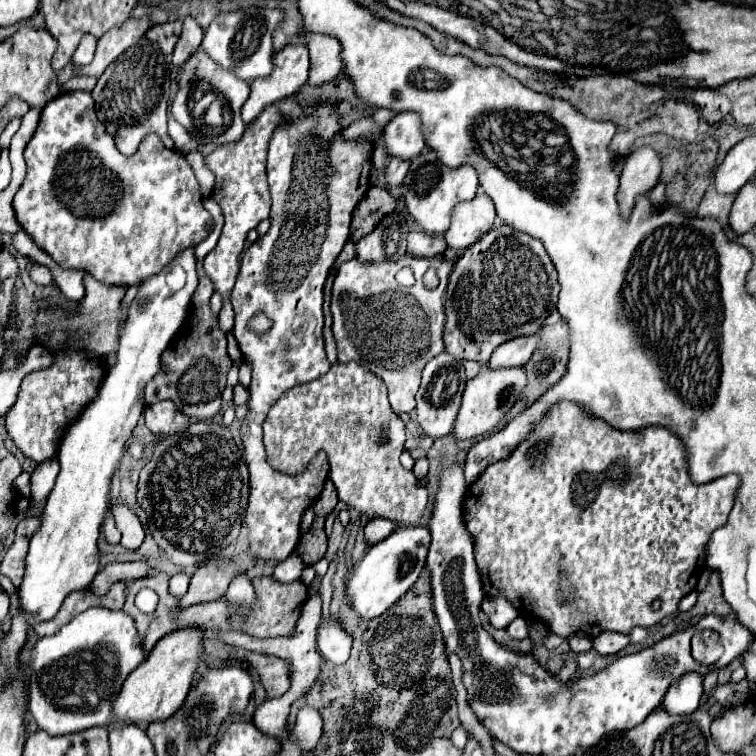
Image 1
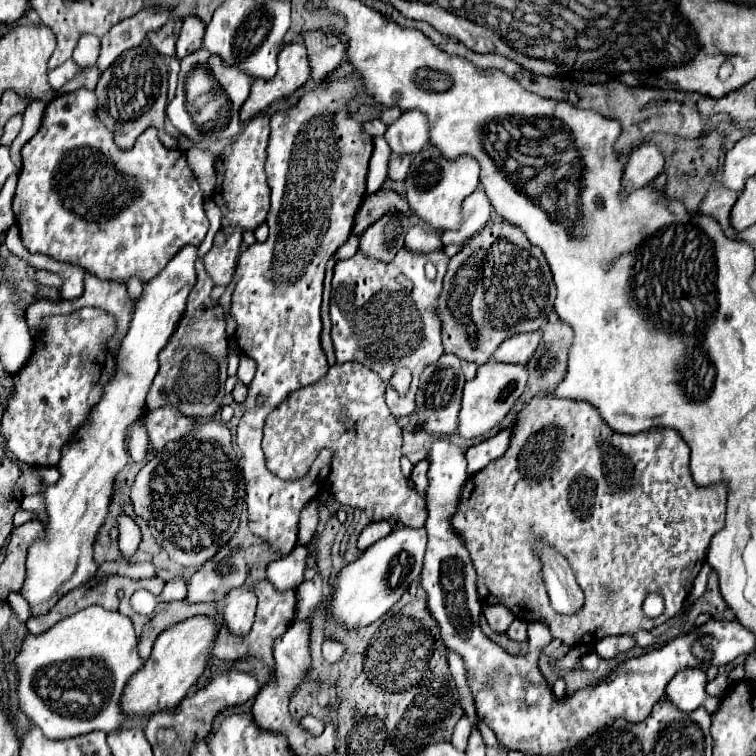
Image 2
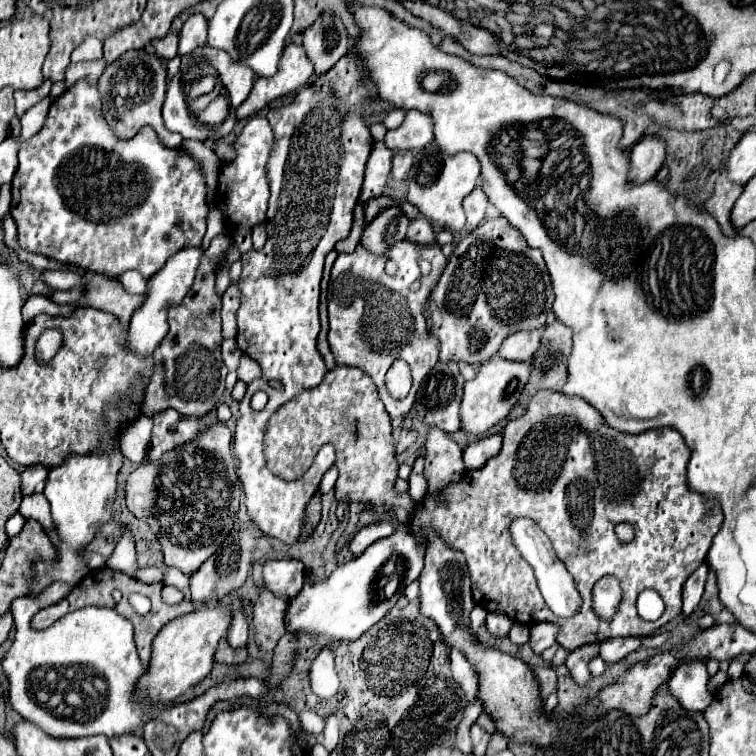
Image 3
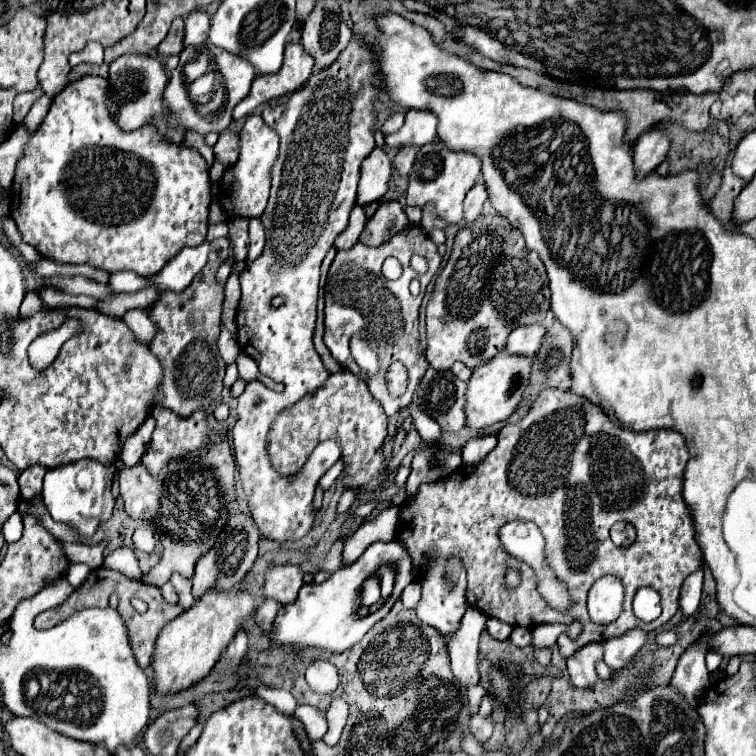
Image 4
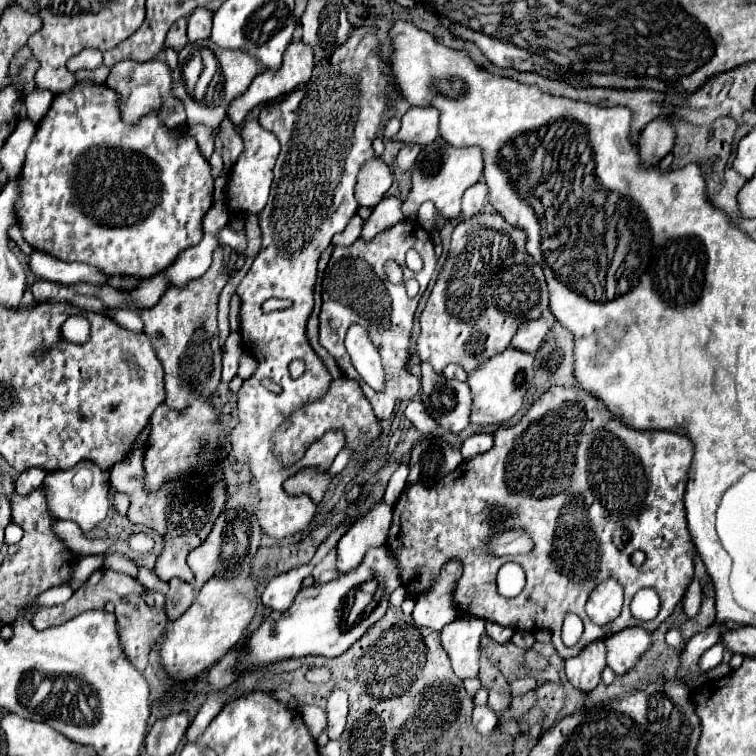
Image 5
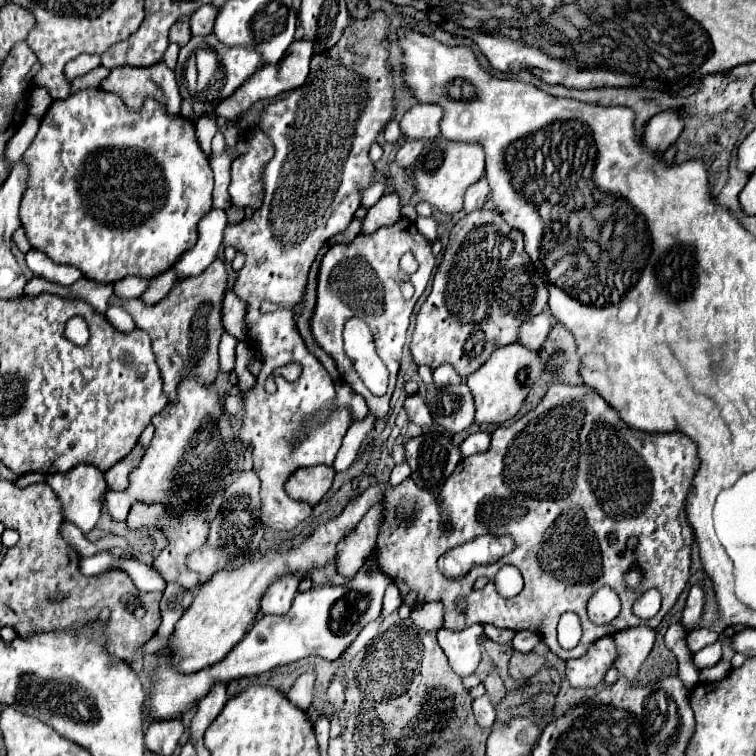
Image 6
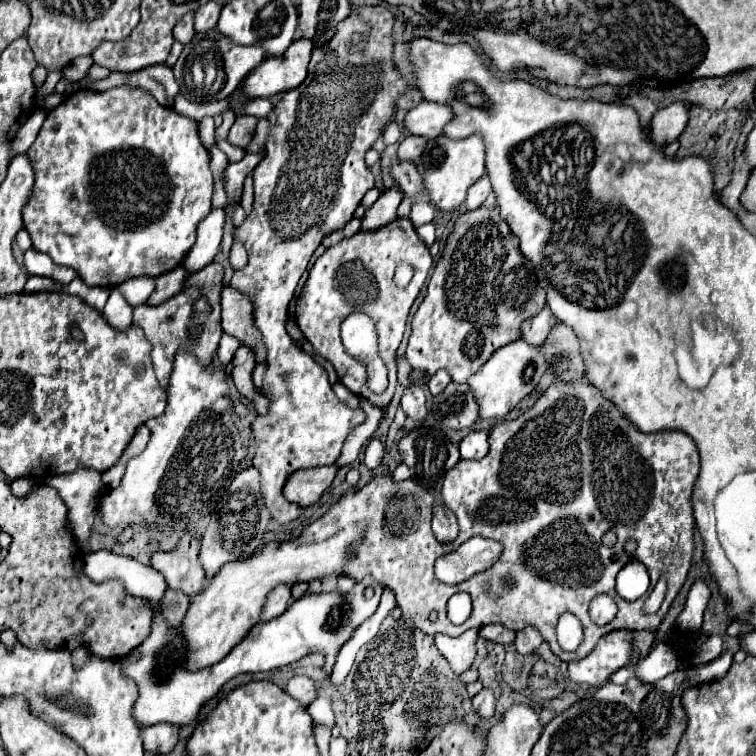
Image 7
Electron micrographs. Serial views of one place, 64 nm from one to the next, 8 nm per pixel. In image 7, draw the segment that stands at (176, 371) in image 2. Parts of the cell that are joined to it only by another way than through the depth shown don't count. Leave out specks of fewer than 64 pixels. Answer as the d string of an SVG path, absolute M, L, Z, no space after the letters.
M212 262L202 270L190 274L184 282L184 288L168 302L160 306L136 306L134 308L134 324L138 324L148 340L152 342L152 362L154 362L154 372L160 384L168 388L168 376L172 372L174 364L174 354L180 344L188 344L208 364L212 360L218 340L222 336L222 326L220 326L220 290L222 290L222 276L224 276L223 267Z

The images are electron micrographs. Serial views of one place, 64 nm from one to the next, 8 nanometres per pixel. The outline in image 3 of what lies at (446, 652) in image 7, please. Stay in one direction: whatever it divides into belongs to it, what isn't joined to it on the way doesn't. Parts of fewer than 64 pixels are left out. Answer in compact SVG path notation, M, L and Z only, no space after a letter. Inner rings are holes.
M476 606L472 612L470 612L470 632L476 636L476 632L478 632L478 628L484 624L484 620L486 620L486 610L484 608L480 608L480 606ZM450 648L450 666L452 666L452 674L454 680L460 684L460 688L466 692L468 702L472 702L476 698L478 692L478 684L476 684L476 672L472 662L468 660L468 656L464 652L460 652L458 648Z

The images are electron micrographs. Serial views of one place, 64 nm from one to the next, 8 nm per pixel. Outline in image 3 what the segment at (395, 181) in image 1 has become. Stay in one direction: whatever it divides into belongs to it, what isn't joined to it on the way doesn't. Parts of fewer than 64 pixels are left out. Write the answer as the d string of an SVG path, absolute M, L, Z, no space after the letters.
M402 150L402 152L396 152L394 160L392 160L392 176L396 180L402 180L406 178L406 174L410 172L412 168L412 162L414 162L414 154L410 150Z

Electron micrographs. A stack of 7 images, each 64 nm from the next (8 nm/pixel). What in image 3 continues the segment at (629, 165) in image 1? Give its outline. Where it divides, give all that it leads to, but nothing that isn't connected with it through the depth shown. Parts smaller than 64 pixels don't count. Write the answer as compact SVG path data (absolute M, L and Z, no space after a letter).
M644 136L640 142L630 150L630 174L628 180L634 184L652 180L656 172L662 168L666 156L666 144L658 136Z

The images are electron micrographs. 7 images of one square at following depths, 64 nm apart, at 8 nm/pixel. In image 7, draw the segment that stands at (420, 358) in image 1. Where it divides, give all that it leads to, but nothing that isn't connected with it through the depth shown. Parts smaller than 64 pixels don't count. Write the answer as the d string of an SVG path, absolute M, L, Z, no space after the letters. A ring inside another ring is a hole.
M398 218L394 220L392 224L388 226L382 226L374 232L370 230L360 230L356 232L352 238L346 238L334 246L330 246L312 266L310 274L308 274L308 280L304 284L304 290L298 298L298 304L296 304L296 324L298 328L304 332L306 340L312 344L314 352L322 358L326 358L336 374L338 374L338 380L350 390L354 392L356 396L364 396L368 398L372 404L384 408L390 400L392 400L392 394L394 394L394 386L396 386L396 348L400 346L400 340L402 340L402 334L404 334L404 328L406 328L406 318L408 318L408 312L410 312L410 306L414 302L414 298L418 296L426 276L428 276L428 270L432 266L432 256L428 252L428 248L424 246L424 242L418 238L418 234L414 232L414 226L408 218ZM400 262L408 262L412 268L414 268L414 278L410 282L410 286L406 290L396 290L396 284L394 284L394 272L398 268ZM352 312L366 312L372 320L374 320L374 326L378 330L378 338L382 342L382 360L386 362L388 366L388 388L382 392L382 394L374 394L366 380L368 380L368 374L366 374L366 364L352 358L344 348L342 348L342 342L340 342L340 324L342 320L352 314Z

